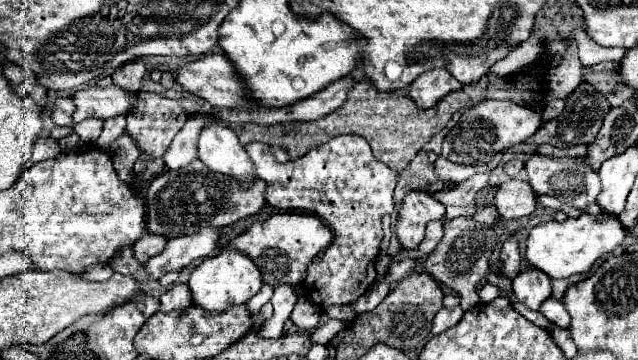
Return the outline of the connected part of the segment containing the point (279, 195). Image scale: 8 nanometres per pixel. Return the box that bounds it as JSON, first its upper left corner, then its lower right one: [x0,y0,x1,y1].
[245,135,397,309]

